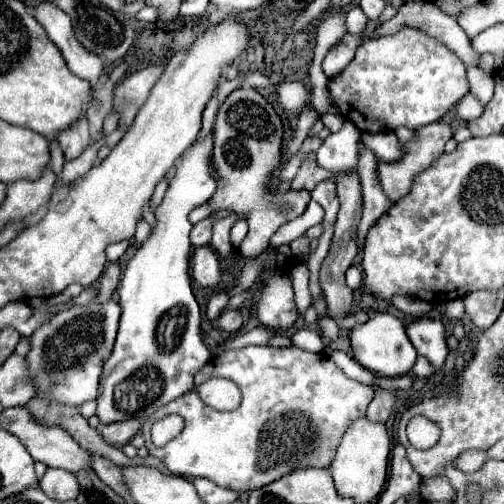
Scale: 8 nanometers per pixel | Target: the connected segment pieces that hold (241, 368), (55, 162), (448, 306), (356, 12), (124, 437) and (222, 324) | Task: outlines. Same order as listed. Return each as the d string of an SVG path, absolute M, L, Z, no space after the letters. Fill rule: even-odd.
M246 346L240 350L226 350L214 360L210 360L194 378L196 386L202 382L220 376L234 380L242 390L242 404L232 412L216 412L214 408L206 406L196 390L190 390L188 394L172 400L158 412L154 412L142 426L142 434L146 438L146 448L150 456L162 460L166 468L172 474L186 476L186 478L208 478L216 486L230 488L236 492L248 492L262 488L284 474L292 472L294 468L328 468L332 464L332 458L336 454L336 448L342 440L342 434L346 426L356 420L358 416L366 414L366 408L370 400L374 398L374 388L360 384L356 380L350 380L328 356L326 352L306 352L298 346L286 346L286 348L272 348L272 346ZM178 414L186 420L184 430L170 440L166 446L156 448L150 440L150 426L168 416Z
M52 140L52 142L50 142L50 150L52 150L52 162L50 162L50 166L52 166L52 170L58 174L58 172L62 170L62 166L64 166L64 154L60 152L58 140Z
M452 300L444 304L444 314L450 320L460 320L460 314L464 314L464 302L462 300Z
M352 6L346 14L346 26L348 26L348 32L354 32L354 34L360 34L366 30L366 24L368 24L368 18L366 14L362 12L360 6Z
M126 420L126 422L112 422L102 426L100 436L112 444L112 446L122 446L134 438L134 434L140 430L140 420Z
M226 310L220 318L218 318L218 328L222 332L228 332L228 334L234 334L242 328L242 314L240 310Z

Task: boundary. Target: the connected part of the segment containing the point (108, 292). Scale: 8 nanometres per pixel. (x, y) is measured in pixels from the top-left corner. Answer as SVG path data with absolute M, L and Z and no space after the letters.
M108 262L106 270L100 278L100 288L98 288L98 298L104 302L108 298L112 298L116 286L120 282L120 264L118 262Z

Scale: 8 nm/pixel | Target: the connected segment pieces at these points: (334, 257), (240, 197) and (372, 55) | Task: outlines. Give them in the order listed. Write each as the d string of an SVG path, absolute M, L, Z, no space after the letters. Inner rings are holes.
M344 172L346 176L336 176L336 186L338 186L338 198L340 198L340 212L338 212L338 220L334 224L334 238L330 244L330 252L326 256L326 260L322 262L320 268L320 286L328 304L328 316L332 316L338 324L352 314L354 310L354 294L352 290L344 284L344 274L346 270L352 266L354 256L358 254L358 244L356 244L356 230L362 218L362 186L360 186L360 178L358 172Z
M252 88L234 90L218 110L214 126L214 168L218 172L218 188L206 204L190 212L190 222L196 224L202 218L210 216L216 210L232 210L246 214L248 234L242 240L238 252L244 258L258 258L266 248L270 236L288 220L294 220L304 214L312 196L302 196L304 190L272 190L274 172L282 164L282 146L284 146L284 126L272 104ZM280 204L290 204L286 212L280 210Z
M404 26L396 34L384 38L372 38L360 44L354 60L340 72L342 76L332 76L326 84L328 98L336 106L344 120L352 120L360 132L390 132L394 128L420 128L442 120L460 100L468 94L468 78L462 60L448 50L440 40L428 36L422 30Z

